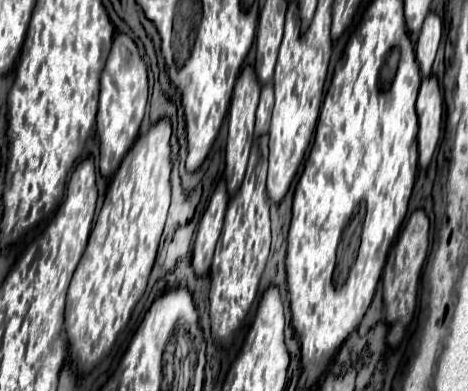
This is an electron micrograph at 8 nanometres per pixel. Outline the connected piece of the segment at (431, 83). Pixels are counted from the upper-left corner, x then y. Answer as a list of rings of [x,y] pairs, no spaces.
[[[436,76],[422,80],[418,100],[416,100],[416,112],[418,112],[418,126],[420,126],[418,162],[422,168],[428,168],[440,138],[440,124],[442,124],[442,94]]]

